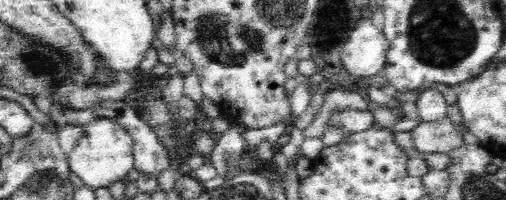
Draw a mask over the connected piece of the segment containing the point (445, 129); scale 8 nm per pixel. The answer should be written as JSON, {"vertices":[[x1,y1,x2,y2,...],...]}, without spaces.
{"vertices":[[448,117,416,124,410,130,416,153,448,153,450,150,463,146,464,130,467,126,462,124,463,121,455,124]]}

